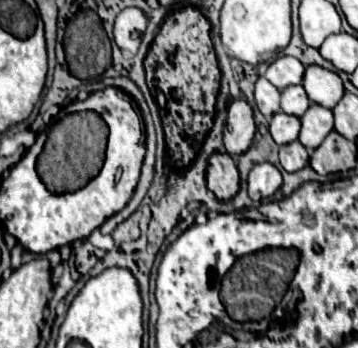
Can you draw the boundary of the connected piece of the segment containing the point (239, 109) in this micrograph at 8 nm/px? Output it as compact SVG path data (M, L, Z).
M240 97L240 99L232 101L228 107L228 119L226 119L226 127L224 127L226 153L232 155L234 159L238 155L246 153L252 145L254 133L256 133L254 115L252 115L252 109L246 103L246 99Z

